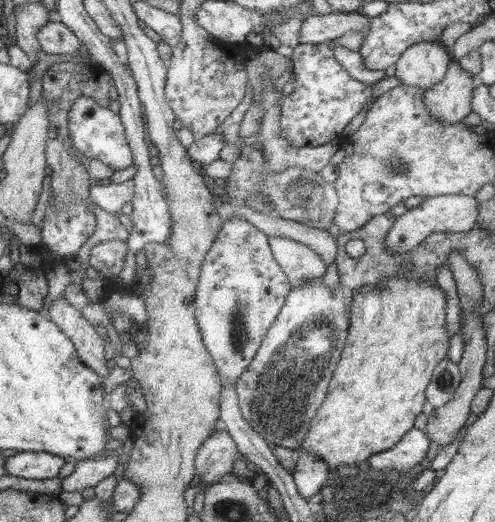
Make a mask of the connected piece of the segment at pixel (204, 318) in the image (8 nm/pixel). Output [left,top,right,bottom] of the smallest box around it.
[194,215,291,385]

